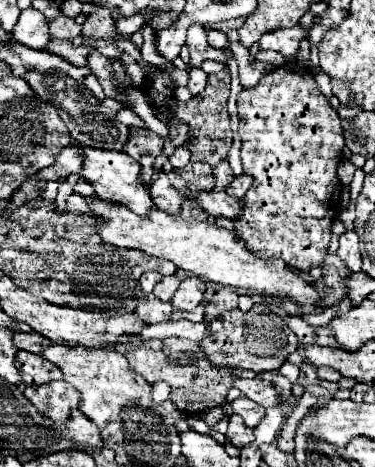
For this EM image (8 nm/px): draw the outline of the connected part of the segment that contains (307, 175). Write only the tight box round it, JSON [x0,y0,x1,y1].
[237,61,344,271]

